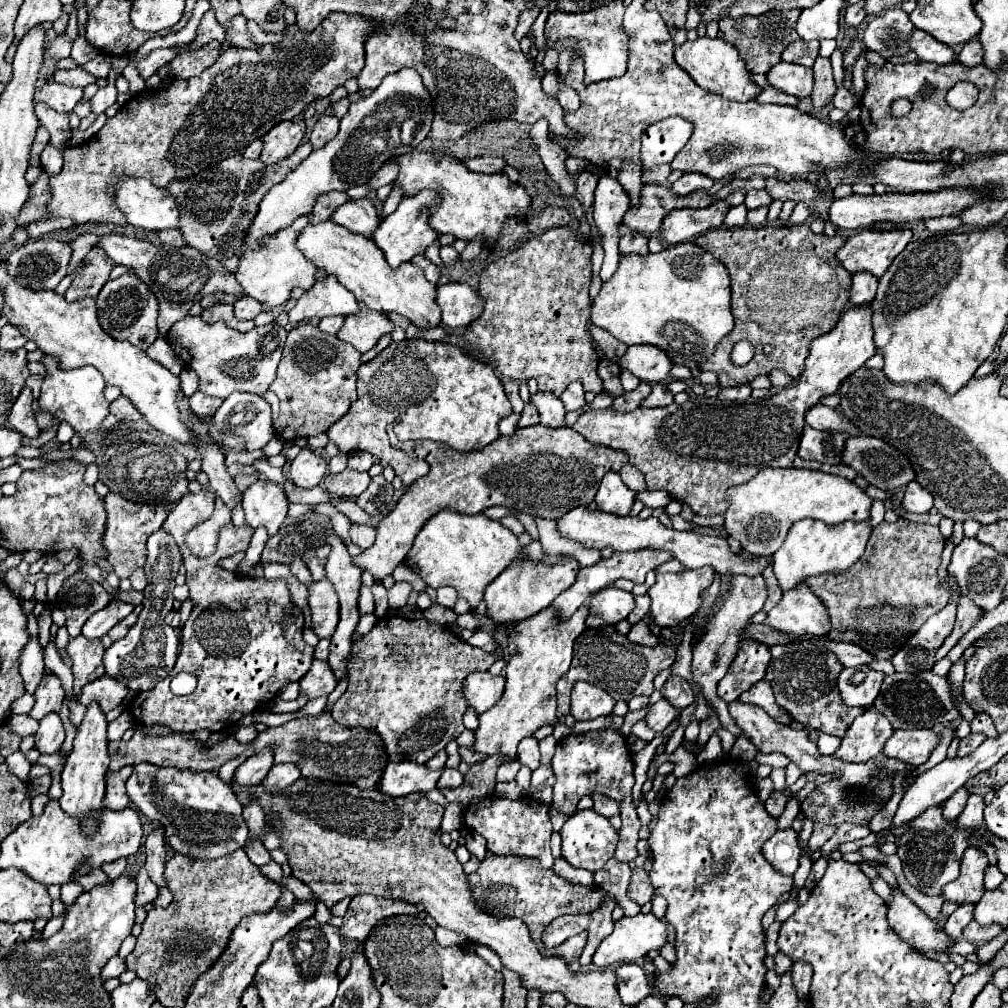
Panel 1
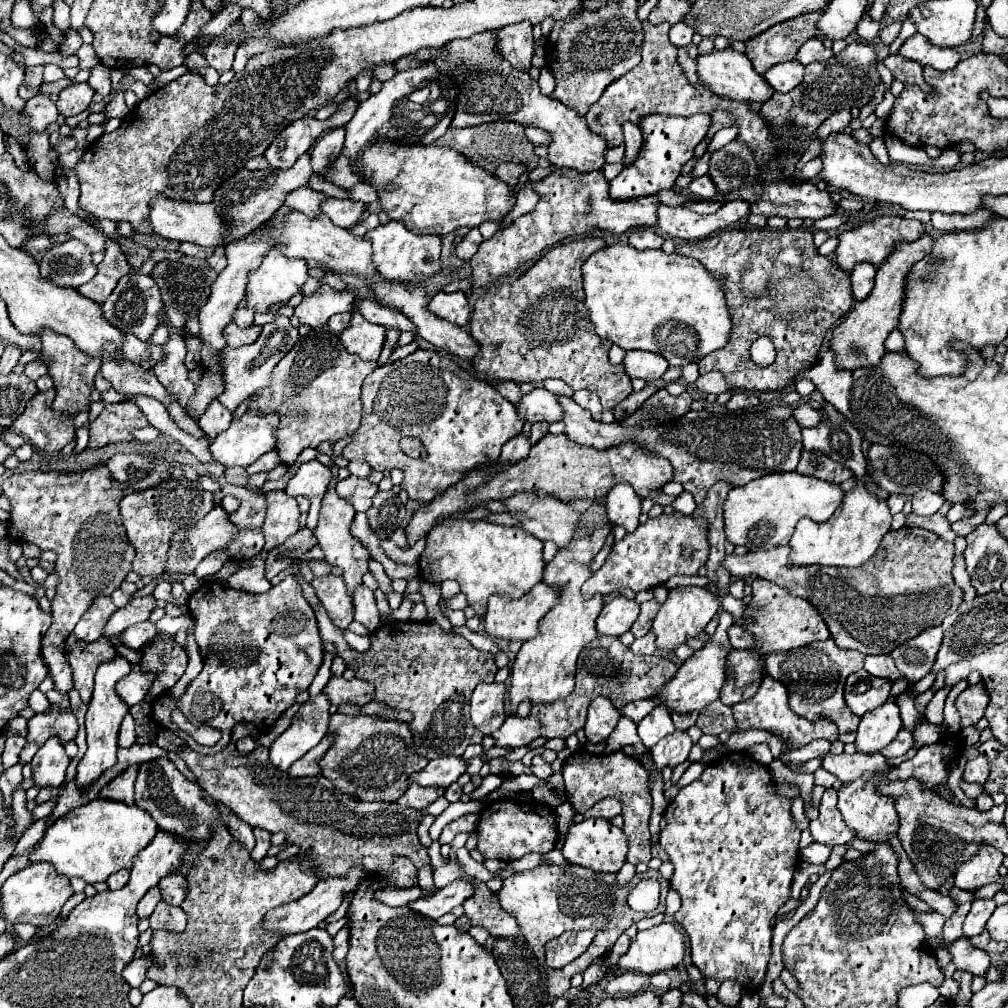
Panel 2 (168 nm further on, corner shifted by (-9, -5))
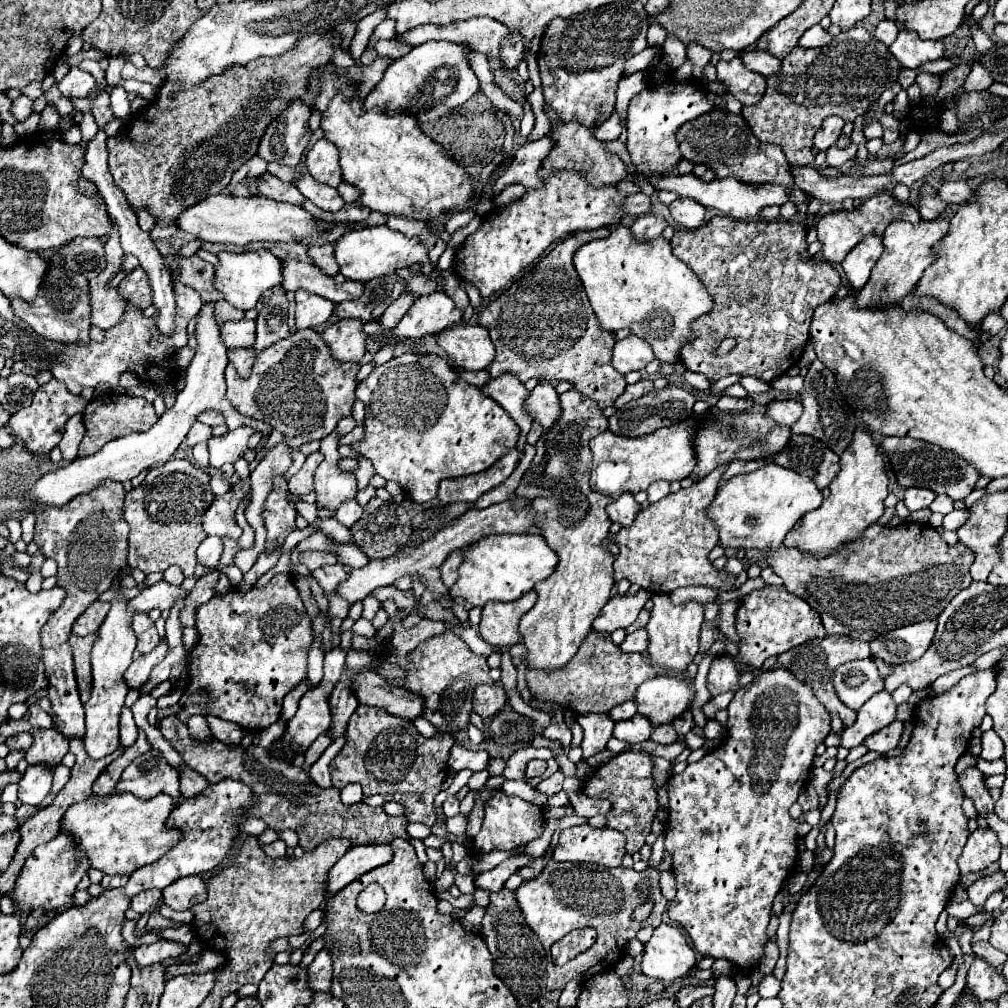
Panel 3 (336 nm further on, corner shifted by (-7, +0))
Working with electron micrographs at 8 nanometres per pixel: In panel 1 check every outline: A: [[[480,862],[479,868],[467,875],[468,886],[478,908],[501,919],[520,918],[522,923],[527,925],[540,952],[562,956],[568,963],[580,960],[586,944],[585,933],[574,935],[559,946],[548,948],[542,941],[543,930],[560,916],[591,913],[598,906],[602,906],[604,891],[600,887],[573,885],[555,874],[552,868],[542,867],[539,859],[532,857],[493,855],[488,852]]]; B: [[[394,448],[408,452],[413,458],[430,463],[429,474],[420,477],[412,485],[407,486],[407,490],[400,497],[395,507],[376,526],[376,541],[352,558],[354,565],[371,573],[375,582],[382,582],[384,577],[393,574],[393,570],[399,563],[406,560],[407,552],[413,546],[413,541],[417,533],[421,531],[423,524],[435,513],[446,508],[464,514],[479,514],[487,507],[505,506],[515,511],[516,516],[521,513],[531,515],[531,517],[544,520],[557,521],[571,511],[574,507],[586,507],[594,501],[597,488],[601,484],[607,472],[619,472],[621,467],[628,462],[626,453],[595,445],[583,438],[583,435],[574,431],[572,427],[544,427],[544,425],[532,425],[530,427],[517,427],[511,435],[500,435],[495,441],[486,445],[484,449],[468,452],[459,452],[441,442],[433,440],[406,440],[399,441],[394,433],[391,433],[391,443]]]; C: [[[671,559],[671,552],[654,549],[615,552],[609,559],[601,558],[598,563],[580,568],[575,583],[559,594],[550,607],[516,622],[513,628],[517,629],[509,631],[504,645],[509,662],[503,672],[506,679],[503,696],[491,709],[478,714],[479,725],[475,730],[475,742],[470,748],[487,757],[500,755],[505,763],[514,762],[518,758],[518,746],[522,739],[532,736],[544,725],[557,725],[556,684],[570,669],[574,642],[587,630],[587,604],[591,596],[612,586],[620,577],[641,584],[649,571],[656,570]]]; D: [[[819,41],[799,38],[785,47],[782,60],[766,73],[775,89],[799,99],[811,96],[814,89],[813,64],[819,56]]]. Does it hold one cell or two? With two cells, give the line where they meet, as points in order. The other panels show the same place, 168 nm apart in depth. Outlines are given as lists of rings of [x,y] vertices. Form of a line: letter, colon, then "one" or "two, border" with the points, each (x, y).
A: one
B: one
C: two, border (550, 605), (559, 621), (564, 621), (582, 605), (586, 605)
D: two, border (782, 60), (803, 64), (811, 68)

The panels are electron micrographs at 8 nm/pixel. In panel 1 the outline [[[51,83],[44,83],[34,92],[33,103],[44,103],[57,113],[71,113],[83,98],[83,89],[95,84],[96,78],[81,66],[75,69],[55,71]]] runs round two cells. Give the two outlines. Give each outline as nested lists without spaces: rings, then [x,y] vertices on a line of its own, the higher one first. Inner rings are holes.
[[[81,66],[75,69],[55,71],[53,74],[55,82],[62,85],[70,85],[73,87],[87,87],[88,85],[95,84],[96,78]]]
[[[55,81],[46,82],[35,90],[33,103],[44,103],[57,113],[68,114],[73,112],[73,108],[83,98],[83,89],[83,87],[62,85]]]

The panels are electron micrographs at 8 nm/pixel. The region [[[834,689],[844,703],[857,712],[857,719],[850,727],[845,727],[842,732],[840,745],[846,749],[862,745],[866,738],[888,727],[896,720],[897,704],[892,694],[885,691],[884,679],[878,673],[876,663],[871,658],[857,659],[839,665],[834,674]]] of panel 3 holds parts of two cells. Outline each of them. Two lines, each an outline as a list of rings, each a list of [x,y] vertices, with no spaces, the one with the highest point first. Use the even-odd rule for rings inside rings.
[[[871,658],[839,665],[833,684],[840,701],[855,712],[873,698],[873,695],[885,690],[884,679]]]
[[[880,691],[873,695],[867,703],[857,711],[857,719],[842,732],[840,745],[846,749],[862,745],[866,738],[888,727],[896,720],[897,704],[888,691]]]

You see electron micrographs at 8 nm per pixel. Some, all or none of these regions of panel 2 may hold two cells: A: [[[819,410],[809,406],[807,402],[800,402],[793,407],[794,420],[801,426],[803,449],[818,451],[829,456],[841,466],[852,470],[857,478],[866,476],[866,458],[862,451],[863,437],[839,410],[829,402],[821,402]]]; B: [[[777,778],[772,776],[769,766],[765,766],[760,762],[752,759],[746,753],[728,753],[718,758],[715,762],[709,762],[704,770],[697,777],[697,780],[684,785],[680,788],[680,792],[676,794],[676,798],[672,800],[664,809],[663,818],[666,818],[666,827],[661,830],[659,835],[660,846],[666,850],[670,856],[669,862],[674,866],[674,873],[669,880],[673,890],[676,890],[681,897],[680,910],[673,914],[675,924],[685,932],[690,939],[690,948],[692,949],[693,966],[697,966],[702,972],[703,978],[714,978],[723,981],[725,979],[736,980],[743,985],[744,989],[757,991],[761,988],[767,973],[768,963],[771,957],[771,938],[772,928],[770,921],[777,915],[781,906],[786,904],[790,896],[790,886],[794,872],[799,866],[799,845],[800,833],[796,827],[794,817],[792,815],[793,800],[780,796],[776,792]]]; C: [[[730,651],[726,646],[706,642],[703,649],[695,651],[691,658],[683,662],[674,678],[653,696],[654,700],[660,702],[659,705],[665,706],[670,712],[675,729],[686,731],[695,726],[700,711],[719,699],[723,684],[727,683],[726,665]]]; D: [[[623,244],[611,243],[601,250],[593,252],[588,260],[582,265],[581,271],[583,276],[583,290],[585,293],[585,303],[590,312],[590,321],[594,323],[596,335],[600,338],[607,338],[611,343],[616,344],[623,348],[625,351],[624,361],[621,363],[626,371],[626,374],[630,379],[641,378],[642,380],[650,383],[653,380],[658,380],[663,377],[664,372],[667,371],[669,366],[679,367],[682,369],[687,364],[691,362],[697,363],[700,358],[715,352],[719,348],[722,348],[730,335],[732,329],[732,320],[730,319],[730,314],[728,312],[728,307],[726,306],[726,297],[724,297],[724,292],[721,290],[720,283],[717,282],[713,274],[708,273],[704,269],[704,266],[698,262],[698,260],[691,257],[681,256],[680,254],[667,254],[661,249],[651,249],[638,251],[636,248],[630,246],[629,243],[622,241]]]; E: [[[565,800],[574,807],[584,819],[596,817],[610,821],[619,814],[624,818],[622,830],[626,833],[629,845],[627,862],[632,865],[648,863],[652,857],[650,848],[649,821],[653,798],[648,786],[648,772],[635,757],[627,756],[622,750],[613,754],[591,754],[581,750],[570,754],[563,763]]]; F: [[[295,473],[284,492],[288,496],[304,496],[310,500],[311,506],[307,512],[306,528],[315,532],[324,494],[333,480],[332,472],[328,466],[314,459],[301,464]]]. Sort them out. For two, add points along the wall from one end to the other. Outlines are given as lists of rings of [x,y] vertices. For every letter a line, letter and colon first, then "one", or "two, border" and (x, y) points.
A: two, border (819, 410), (819, 421), (814, 426), (801, 428)
B: one
C: two, border (699, 712), (695, 710), (672, 715)
D: two, border (627, 351), (629, 349), (654, 351), (669, 365)
E: two, border (621, 813), (619, 802), (614, 797), (608, 796), (600, 799), (584, 814)
F: one

